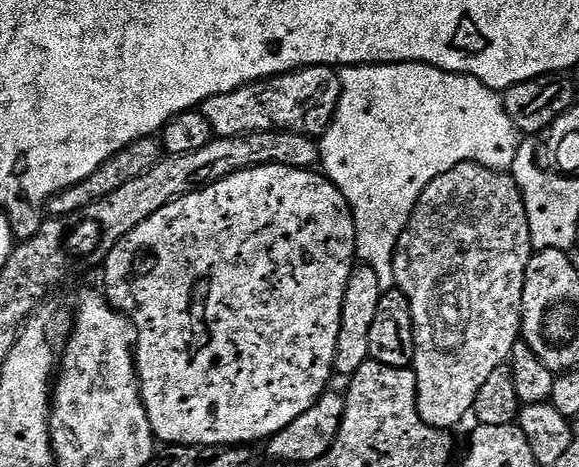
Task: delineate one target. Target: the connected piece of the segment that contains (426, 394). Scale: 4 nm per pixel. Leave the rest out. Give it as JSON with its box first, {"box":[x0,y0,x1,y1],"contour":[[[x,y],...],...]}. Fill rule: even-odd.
{"box":[393,161,533,431],"contour":[[[466,161],[453,171],[445,171],[417,199],[417,207],[405,227],[405,231],[399,237],[393,259],[393,271],[395,272],[395,285],[408,297],[409,307],[412,311],[412,323],[415,328],[415,357],[413,368],[417,379],[417,407],[421,419],[429,423],[429,427],[444,431],[454,430],[454,425],[463,421],[463,416],[470,414],[475,408],[477,391],[485,384],[485,379],[493,375],[493,371],[504,368],[510,362],[513,347],[521,339],[521,326],[523,323],[523,288],[525,287],[525,275],[531,262],[533,250],[531,248],[531,232],[529,231],[529,219],[525,211],[525,203],[521,191],[517,187],[515,178],[510,172],[490,169],[479,165],[476,161]]]}

